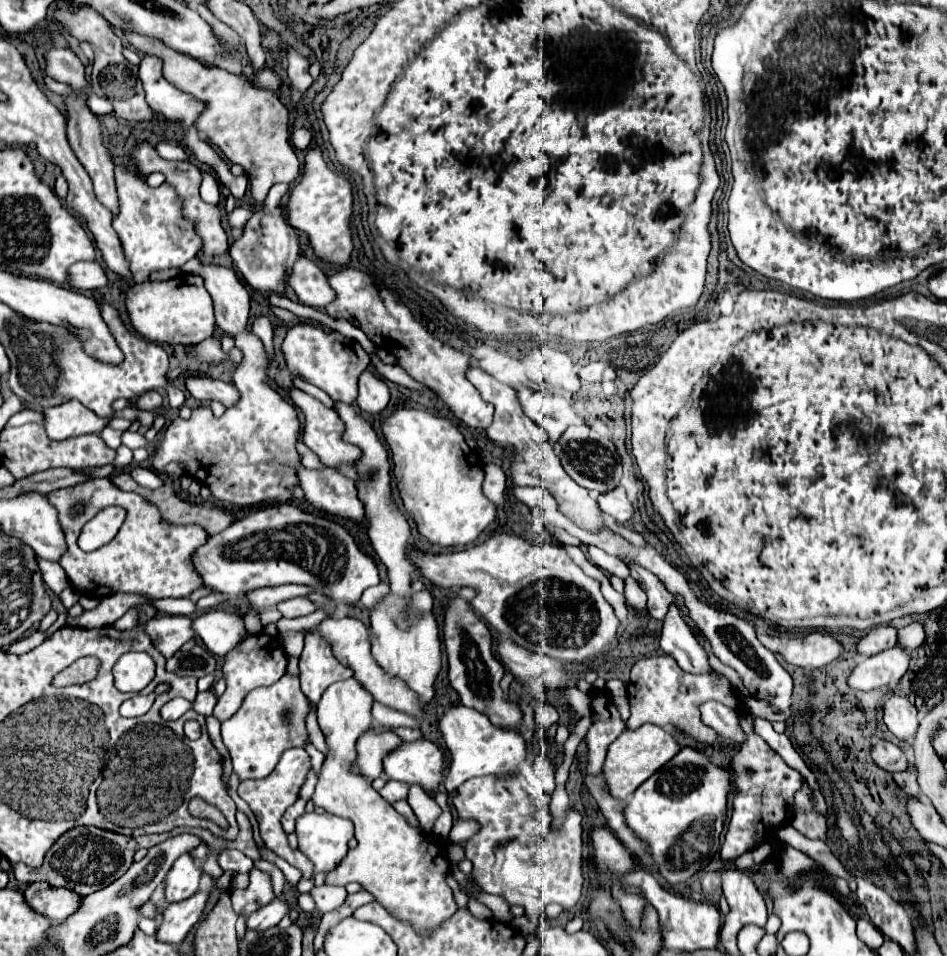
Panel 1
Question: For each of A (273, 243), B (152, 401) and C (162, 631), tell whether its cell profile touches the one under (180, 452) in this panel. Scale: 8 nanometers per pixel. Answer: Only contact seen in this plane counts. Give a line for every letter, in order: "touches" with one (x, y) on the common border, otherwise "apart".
A: touches (241, 279)
B: apart
C: apart

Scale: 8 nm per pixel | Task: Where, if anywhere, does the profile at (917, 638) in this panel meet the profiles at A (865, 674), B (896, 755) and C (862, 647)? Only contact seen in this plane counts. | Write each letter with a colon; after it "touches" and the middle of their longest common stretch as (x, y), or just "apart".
A: touches (902, 649)
B: apart
C: touches (896, 637)

